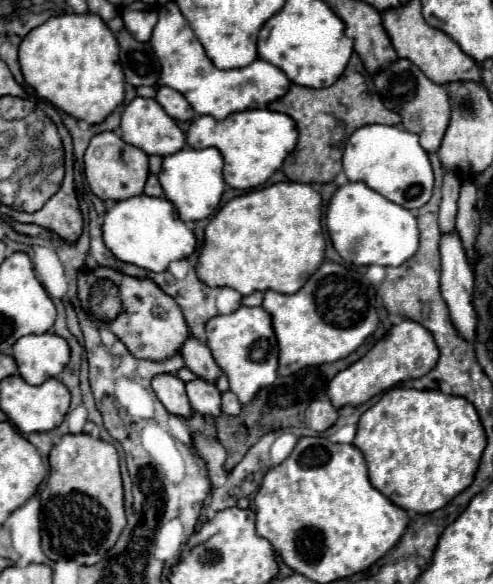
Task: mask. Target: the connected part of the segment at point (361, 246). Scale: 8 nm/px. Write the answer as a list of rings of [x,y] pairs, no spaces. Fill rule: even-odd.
[[[348,182],[336,190],[328,204],[326,226],[338,254],[358,266],[400,266],[418,250],[416,216],[362,182]]]

